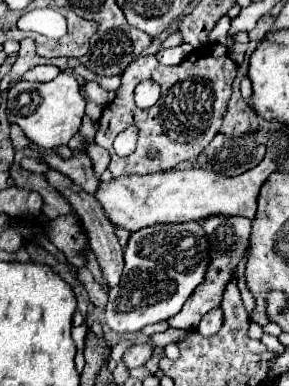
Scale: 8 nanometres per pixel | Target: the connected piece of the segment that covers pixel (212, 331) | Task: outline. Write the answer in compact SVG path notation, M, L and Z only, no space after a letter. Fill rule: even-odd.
M212 309L212 311L208 311L208 315L202 317L202 321L198 325L198 333L204 337L212 337L212 335L216 335L216 331L220 331L222 323L224 323L222 309Z

